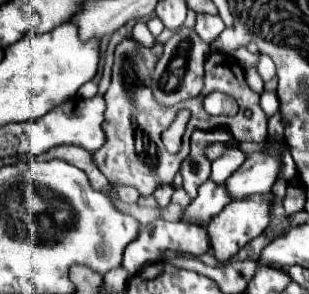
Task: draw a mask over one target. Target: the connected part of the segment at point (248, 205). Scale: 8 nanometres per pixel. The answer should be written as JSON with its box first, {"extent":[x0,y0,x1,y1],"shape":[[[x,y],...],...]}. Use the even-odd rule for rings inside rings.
{"extent":[208,195,272,263],"shape":[[[258,195],[258,197],[250,197],[244,201],[234,201],[228,203],[228,207],[224,211],[220,211],[210,223],[208,223],[208,237],[210,237],[210,249],[214,253],[214,257],[220,263],[230,261],[246,243],[250,243],[254,237],[262,235],[262,231],[266,229],[268,221],[270,221],[270,201],[272,195]]]}

